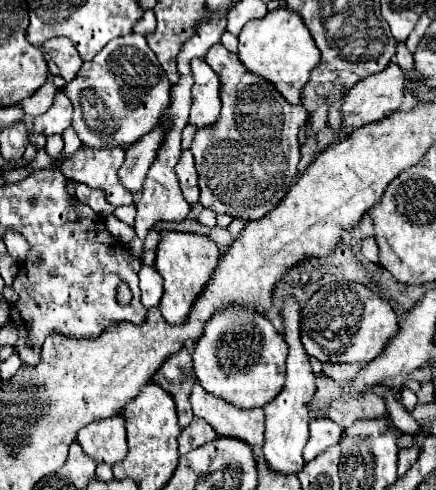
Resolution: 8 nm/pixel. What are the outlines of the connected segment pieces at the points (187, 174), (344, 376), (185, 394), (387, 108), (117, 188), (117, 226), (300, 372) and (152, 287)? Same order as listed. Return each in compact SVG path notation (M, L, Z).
M184 150L180 156L180 162L176 166L176 174L180 178L180 188L182 194L186 198L186 202L194 204L200 198L200 190L198 190L198 174L194 168L194 156L190 150Z
M322 364L322 372L334 380L352 380L352 376L356 376L356 372L362 368L364 364Z
M182 348L180 352L172 354L164 366L160 366L160 370L156 372L156 376L152 376L152 382L160 384L176 402L176 410L178 410L178 420L180 426L186 428L192 420L192 408L190 408L190 390L192 390L192 382L194 382L194 372L192 372L192 358L188 354L186 348Z
M390 62L382 72L368 76L360 84L354 84L354 88L348 90L348 96L344 100L344 124L342 124L342 132L344 134L352 134L356 128L362 128L366 124L378 122L378 120L386 118L390 112L398 110L400 104L402 104L402 100L404 100L404 84L406 84L406 74L394 62Z
M82 146L72 158L60 166L60 170L68 180L88 184L92 188L102 188L112 206L134 204L134 196L116 178L116 170L122 160L122 148L96 150Z
M113 214L106 216L104 223L112 236L123 245L129 244L136 235L133 227L120 221Z
M286 300L282 306L282 316L284 316L284 338L290 346L288 352L288 372L286 372L286 382L282 392L276 396L276 400L268 402L264 406L266 412L266 440L264 440L264 458L270 466L272 472L278 474L298 474L300 468L304 468L304 458L302 450L308 442L308 410L306 404L312 398L312 366L308 362L308 354L300 344L300 306L294 300Z
M142 266L140 270L140 290L144 308L152 308L160 304L162 298L162 276L154 266Z

